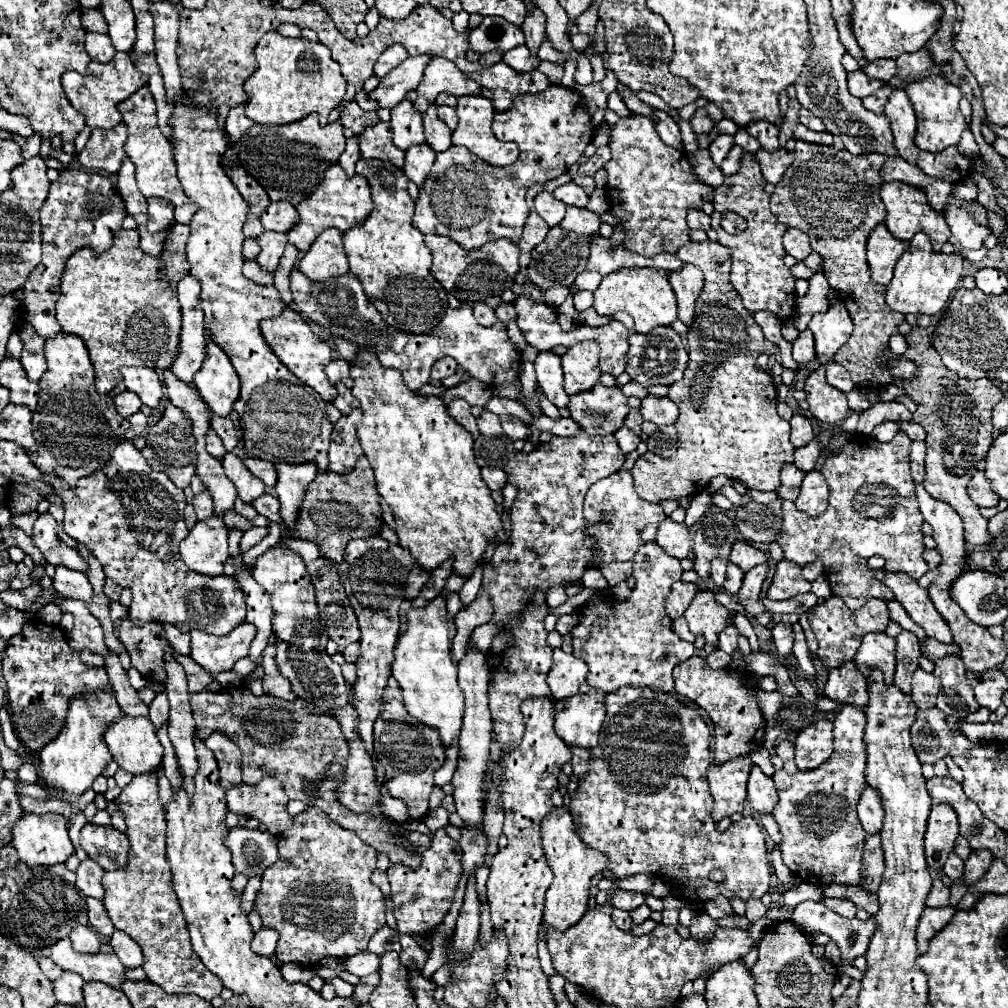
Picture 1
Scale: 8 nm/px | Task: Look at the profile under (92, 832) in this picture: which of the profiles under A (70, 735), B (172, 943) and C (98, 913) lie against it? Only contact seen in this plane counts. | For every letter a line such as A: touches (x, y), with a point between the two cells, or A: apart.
A: apart
B: touches (127, 855)
C: apart

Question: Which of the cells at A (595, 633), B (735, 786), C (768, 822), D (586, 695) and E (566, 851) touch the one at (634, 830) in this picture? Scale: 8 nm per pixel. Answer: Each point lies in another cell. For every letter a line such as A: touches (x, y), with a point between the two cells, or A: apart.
A: touches (640, 687)
B: touches (711, 795)
C: touches (762, 829)
D: touches (601, 723)
E: touches (595, 849)

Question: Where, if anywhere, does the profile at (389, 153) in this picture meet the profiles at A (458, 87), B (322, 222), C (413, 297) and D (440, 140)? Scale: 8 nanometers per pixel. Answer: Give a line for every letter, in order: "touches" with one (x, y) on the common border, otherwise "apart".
A: apart
B: apart
C: touches (392, 163)
D: apart

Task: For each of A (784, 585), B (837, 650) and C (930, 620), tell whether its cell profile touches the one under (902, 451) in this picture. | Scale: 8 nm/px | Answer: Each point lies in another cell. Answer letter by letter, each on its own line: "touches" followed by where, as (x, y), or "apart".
A: touches (793, 562)
B: touches (861, 605)
C: touches (902, 572)

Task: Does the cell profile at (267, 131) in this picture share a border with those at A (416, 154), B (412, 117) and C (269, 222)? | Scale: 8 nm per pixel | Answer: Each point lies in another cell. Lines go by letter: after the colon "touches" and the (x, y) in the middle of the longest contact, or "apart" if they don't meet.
A: apart
B: apart
C: touches (284, 200)

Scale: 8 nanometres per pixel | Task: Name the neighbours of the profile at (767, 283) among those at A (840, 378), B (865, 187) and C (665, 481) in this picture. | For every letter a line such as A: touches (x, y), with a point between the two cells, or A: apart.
A: apart
B: touches (775, 216)
C: touches (729, 278)

